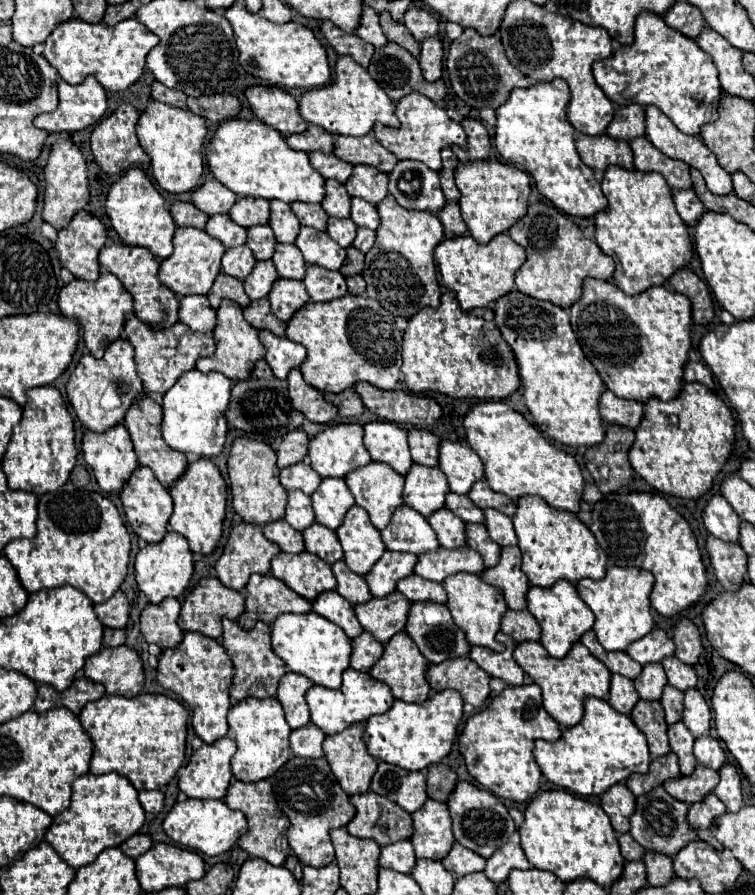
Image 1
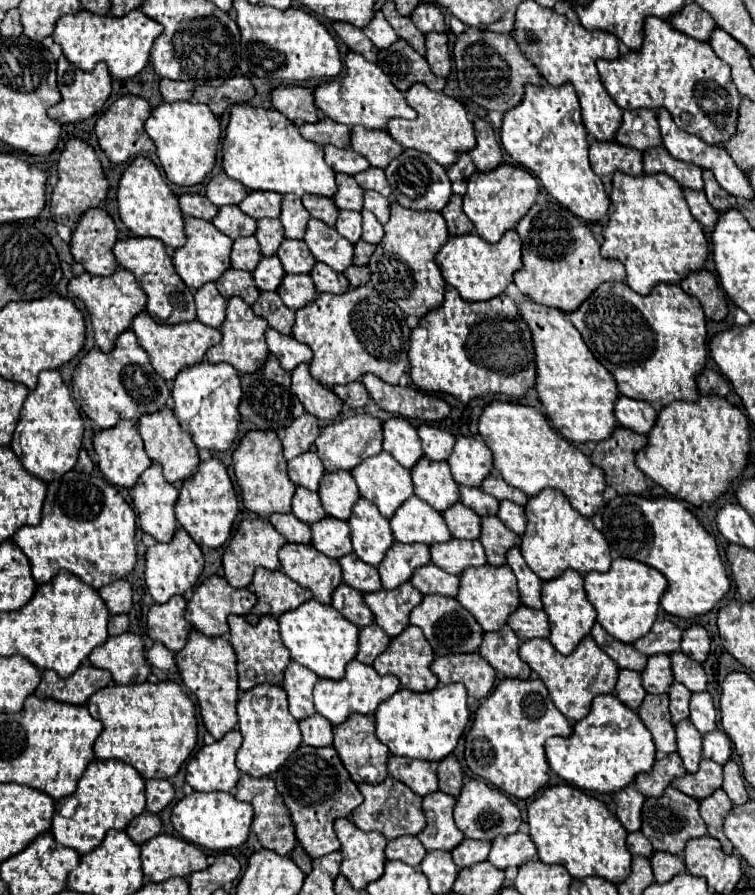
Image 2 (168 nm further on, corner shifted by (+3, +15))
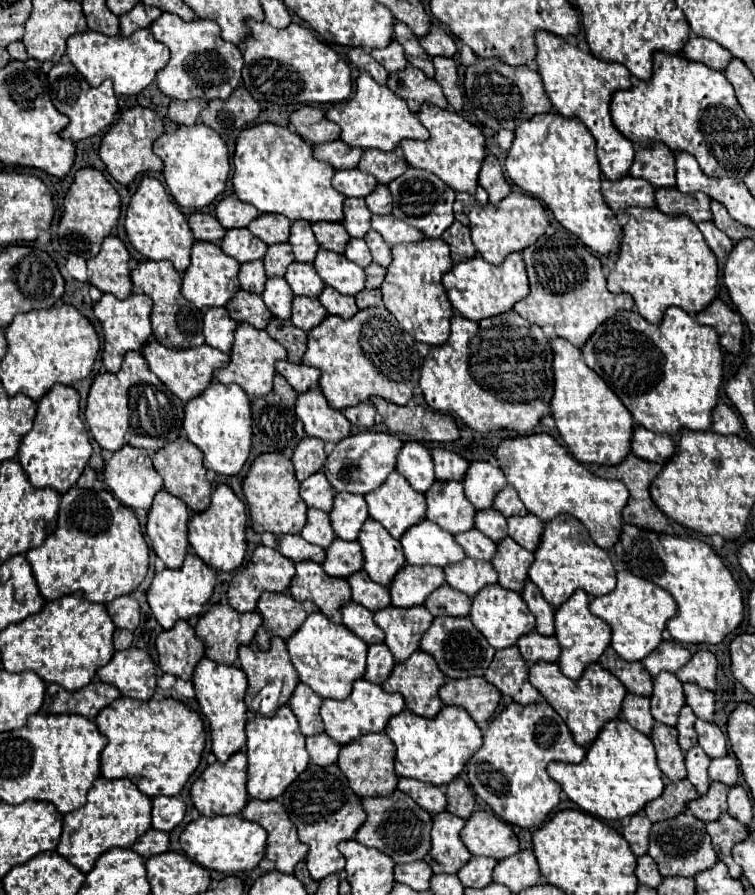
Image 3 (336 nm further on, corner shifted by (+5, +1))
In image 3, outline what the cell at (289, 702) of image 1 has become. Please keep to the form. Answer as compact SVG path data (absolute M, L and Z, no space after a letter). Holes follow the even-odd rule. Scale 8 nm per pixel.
M297 683L295 691L291 693L289 707L295 713L299 721L301 733L307 735L317 735L323 731L323 721L319 717L319 707L321 707L321 697L313 693L305 683Z

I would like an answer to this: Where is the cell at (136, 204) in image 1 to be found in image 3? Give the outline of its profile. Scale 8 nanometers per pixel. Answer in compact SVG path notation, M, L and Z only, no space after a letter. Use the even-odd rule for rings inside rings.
M143 177L137 191L133 193L125 215L125 231L131 245L147 259L167 259L175 265L179 273L183 273L189 267L189 251L193 245L191 229L181 209L173 203L171 195L155 177Z

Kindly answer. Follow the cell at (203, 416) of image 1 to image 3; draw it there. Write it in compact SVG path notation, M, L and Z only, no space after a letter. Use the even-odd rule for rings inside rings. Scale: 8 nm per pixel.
M211 381L209 387L185 405L183 431L203 453L203 465L219 475L237 475L251 449L251 399L239 385Z

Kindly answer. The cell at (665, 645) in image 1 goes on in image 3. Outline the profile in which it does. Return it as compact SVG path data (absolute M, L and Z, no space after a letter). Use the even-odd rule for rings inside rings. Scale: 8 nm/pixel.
M671 639L671 641L661 641L659 647L643 659L643 665L651 675L657 675L659 671L675 673L689 661L689 657L691 657L689 649Z

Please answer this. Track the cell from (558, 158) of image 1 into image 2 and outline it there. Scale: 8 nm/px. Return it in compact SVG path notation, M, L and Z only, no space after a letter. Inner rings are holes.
M573 85L525 87L525 99L503 117L501 143L511 159L541 179L543 187L563 207L587 223L597 223L609 213L609 195L589 165L589 139L581 121L581 107Z

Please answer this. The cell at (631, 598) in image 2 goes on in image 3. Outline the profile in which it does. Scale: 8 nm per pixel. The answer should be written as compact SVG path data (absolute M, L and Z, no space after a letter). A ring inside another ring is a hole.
M623 571L617 573L617 587L603 597L595 597L589 603L589 611L607 621L611 627L611 647L619 653L621 659L641 661L661 643L661 633L667 619L675 615L677 603L665 589L659 589L655 583Z

